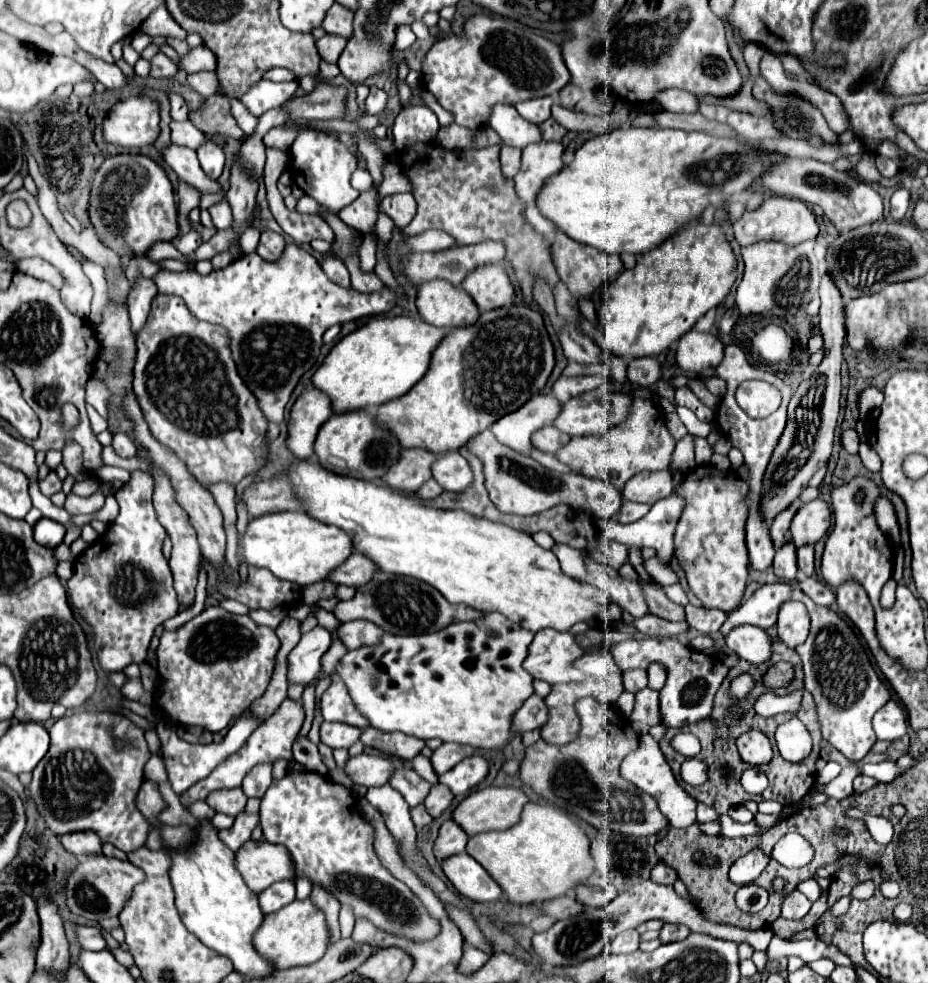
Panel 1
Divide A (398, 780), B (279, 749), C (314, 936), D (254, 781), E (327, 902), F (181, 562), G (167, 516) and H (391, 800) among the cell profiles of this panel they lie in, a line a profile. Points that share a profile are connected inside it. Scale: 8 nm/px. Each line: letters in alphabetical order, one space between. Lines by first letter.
A
B
C
D
E
F G
H

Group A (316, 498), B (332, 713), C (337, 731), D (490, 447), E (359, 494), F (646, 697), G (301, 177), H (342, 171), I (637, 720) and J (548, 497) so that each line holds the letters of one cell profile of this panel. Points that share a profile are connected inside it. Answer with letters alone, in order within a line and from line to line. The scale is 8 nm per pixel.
A E
B
C
D J
F I
G H

